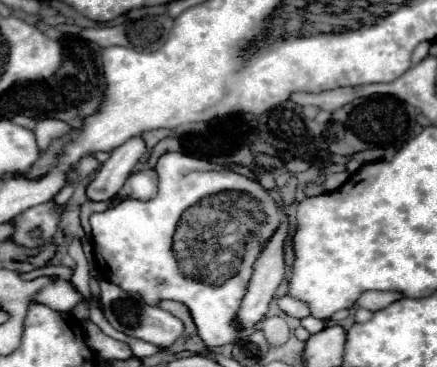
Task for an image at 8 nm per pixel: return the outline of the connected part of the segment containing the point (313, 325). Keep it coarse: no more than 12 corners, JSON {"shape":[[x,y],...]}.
{"shape":[[307,316],[301,320],[309,334],[317,334],[325,328],[319,318]]}

